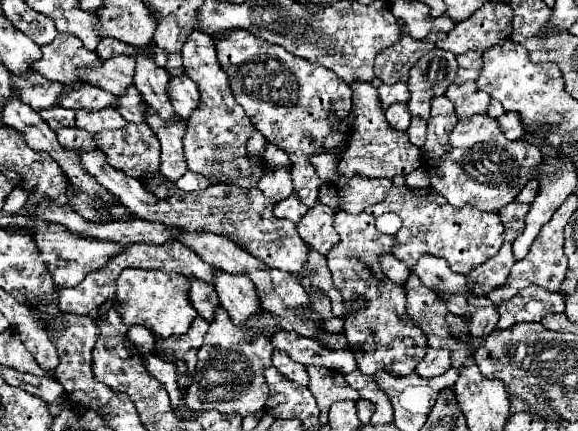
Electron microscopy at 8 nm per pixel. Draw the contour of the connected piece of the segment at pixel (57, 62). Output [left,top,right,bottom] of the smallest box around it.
[31,33,99,85]

